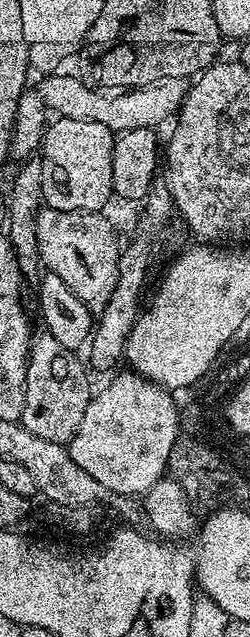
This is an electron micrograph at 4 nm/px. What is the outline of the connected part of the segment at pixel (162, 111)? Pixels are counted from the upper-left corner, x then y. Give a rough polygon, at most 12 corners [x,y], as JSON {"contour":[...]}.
{"contour":[[51,72],[48,111],[112,131],[158,127],[187,96],[187,78],[104,92]]}

